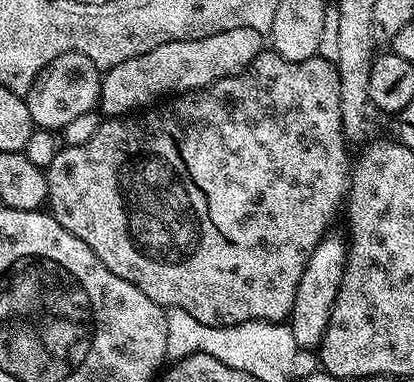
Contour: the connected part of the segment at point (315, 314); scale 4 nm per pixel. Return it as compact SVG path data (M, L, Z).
M326 234L325 238L319 241L319 245L315 245L315 249L303 269L303 277L299 277L299 285L295 289L295 301L289 310L287 325L291 329L291 337L295 337L295 345L299 349L320 348L323 333L327 329L327 321L331 321L331 309L335 305L339 285L343 281L345 262L349 256L347 239L346 236L333 234Z

